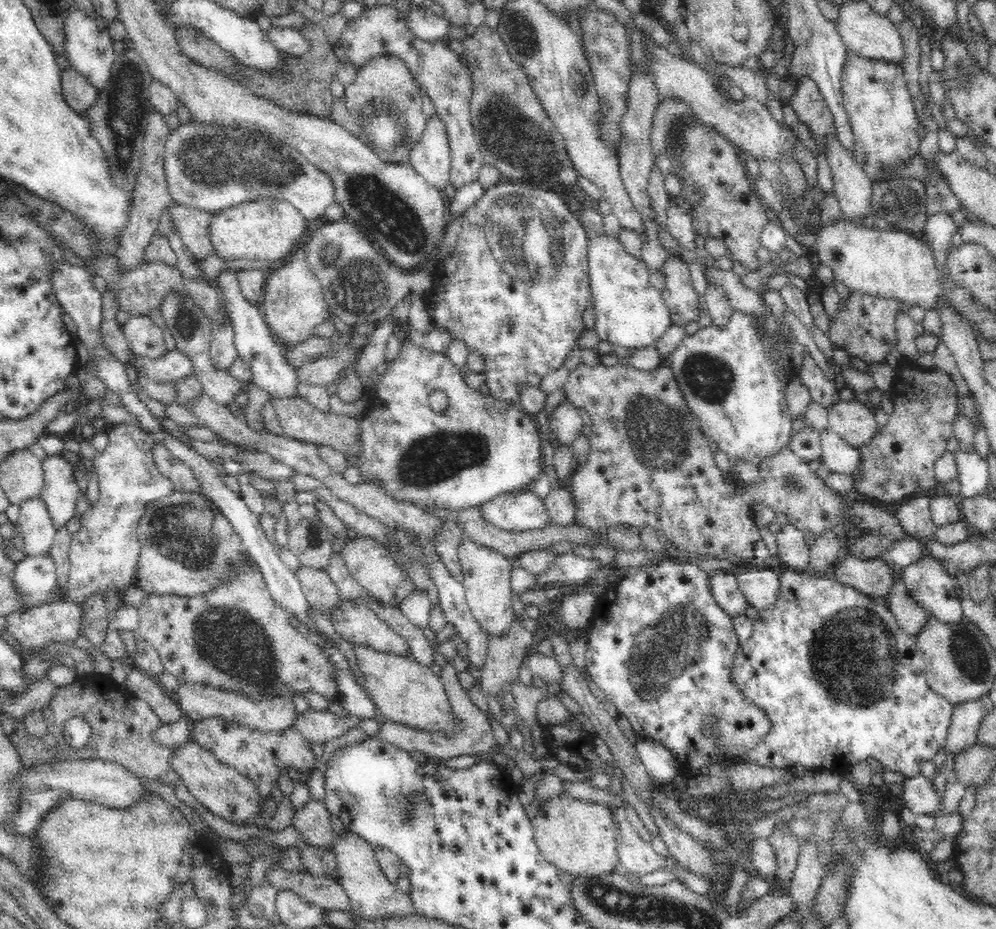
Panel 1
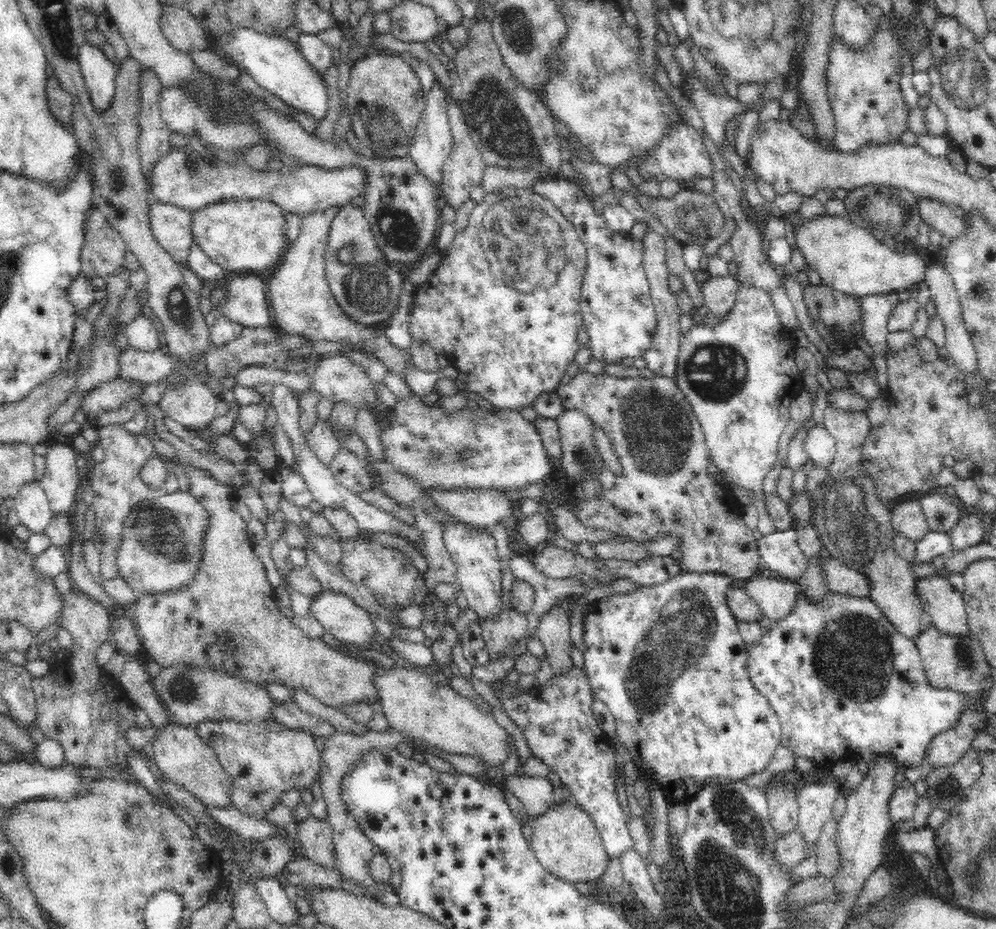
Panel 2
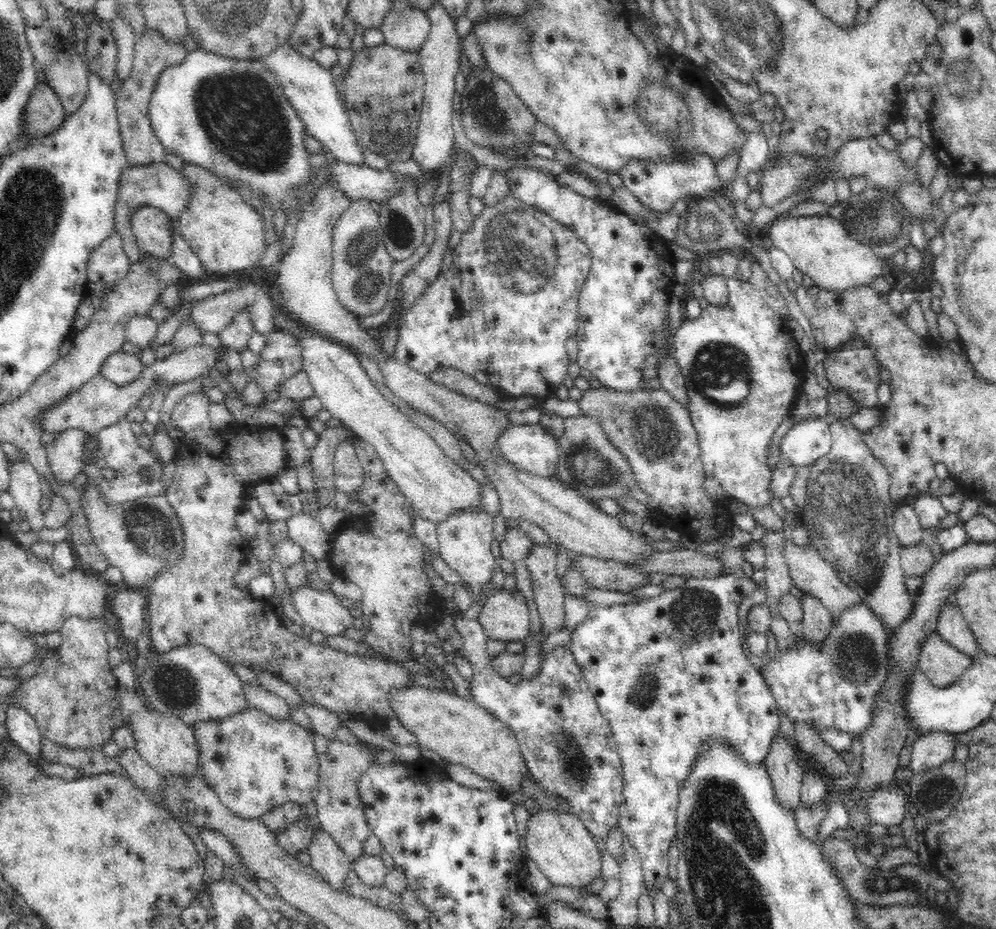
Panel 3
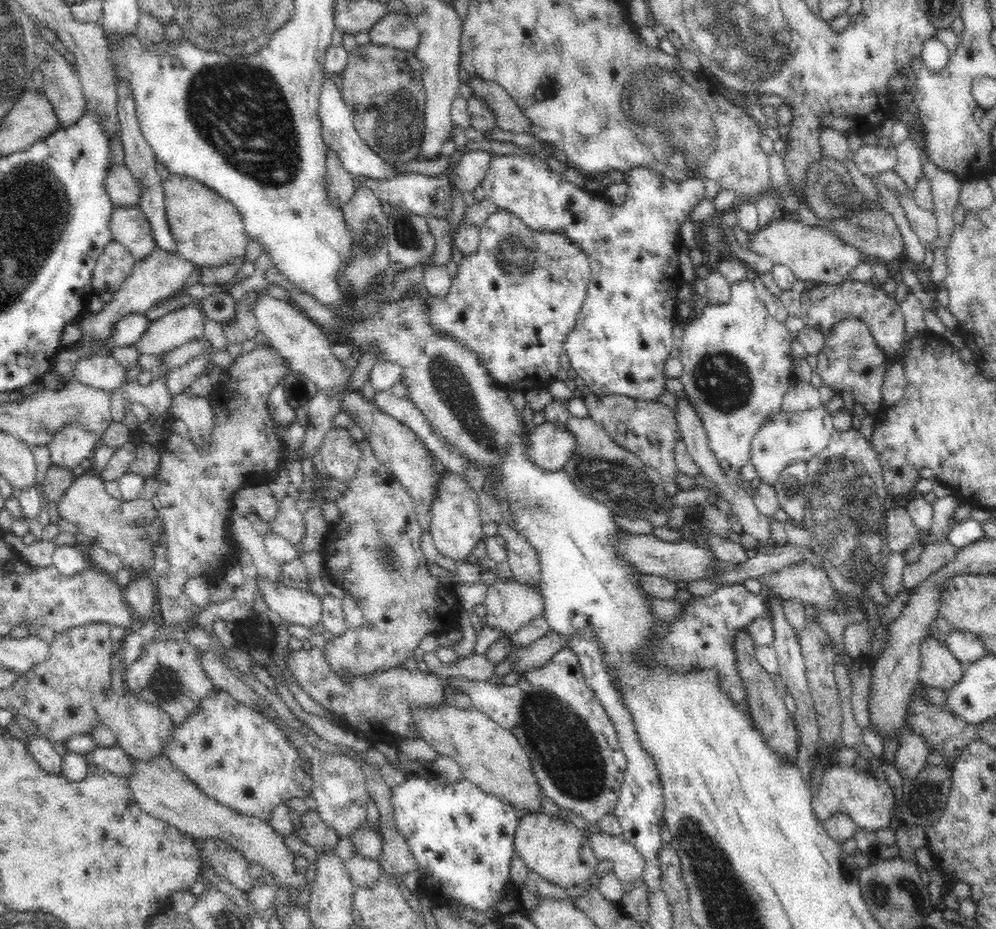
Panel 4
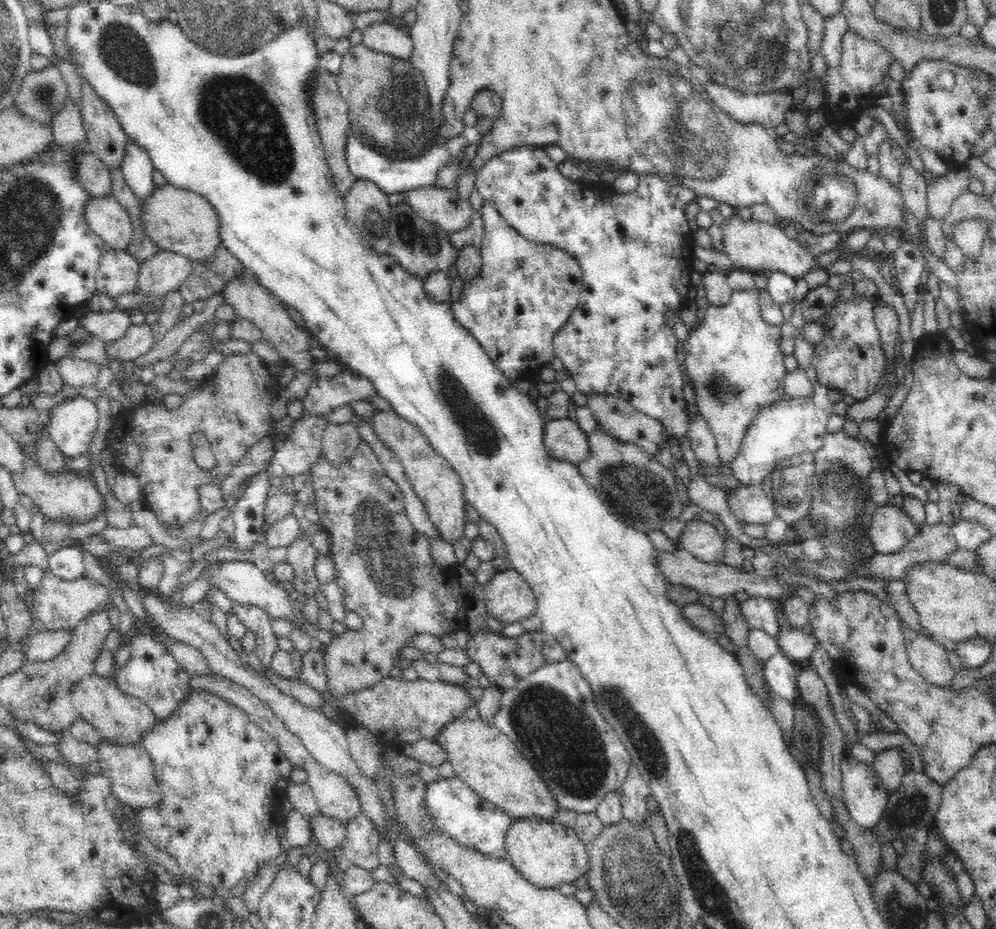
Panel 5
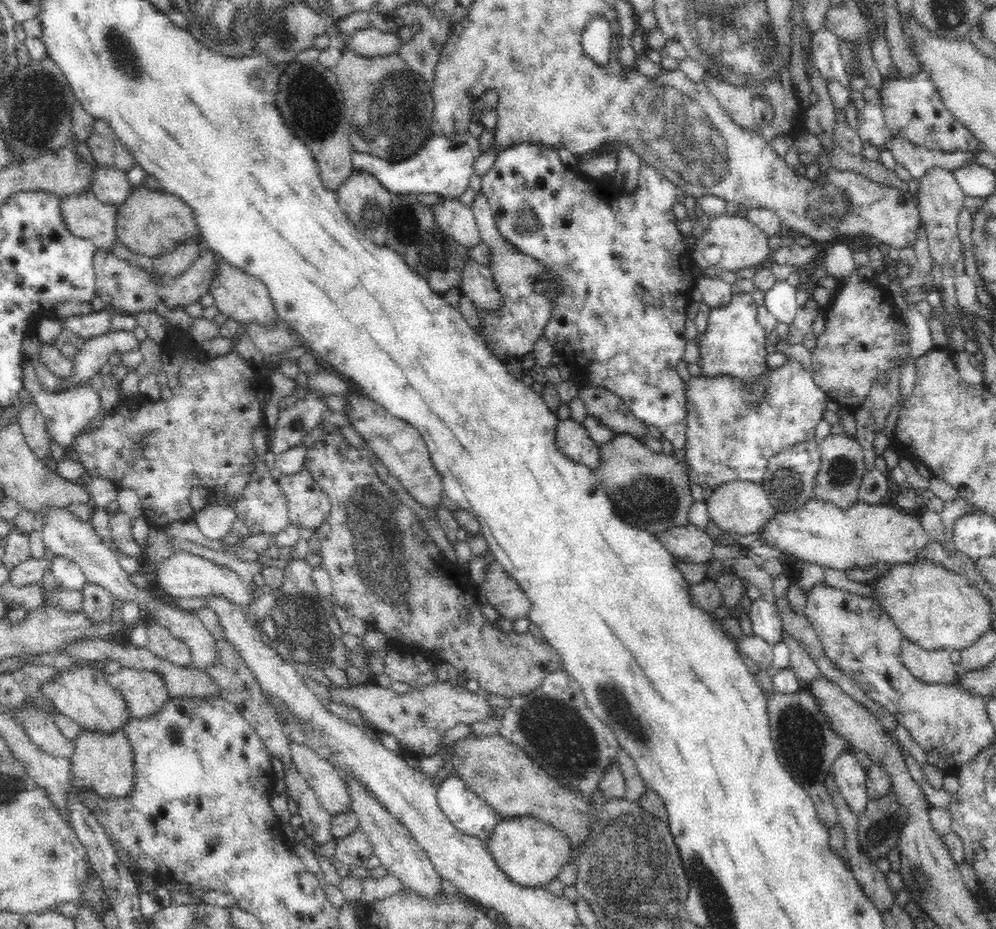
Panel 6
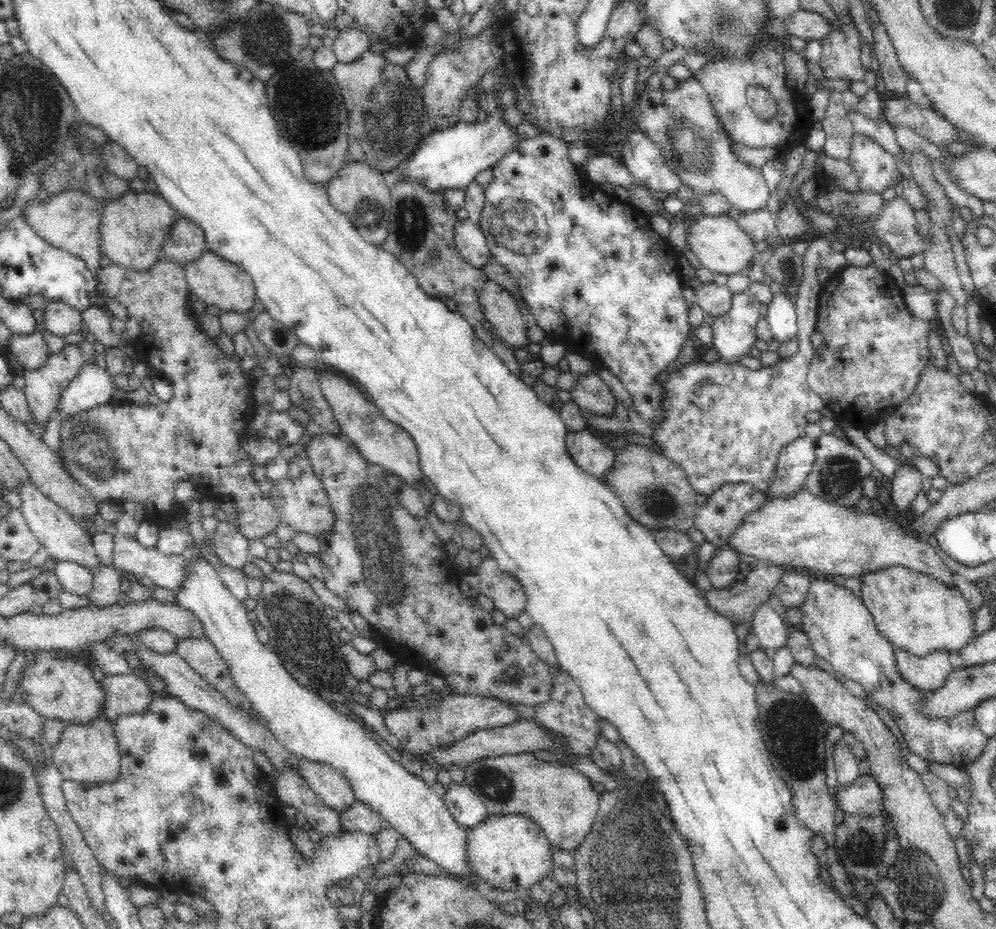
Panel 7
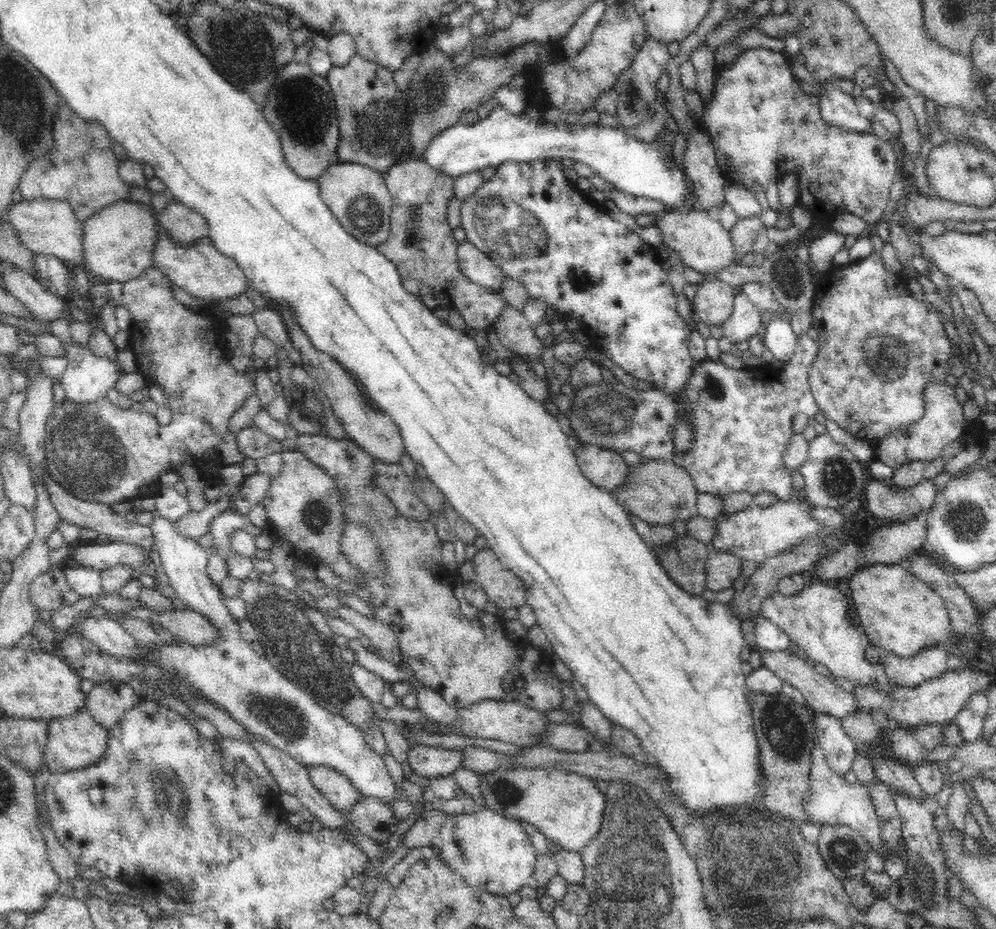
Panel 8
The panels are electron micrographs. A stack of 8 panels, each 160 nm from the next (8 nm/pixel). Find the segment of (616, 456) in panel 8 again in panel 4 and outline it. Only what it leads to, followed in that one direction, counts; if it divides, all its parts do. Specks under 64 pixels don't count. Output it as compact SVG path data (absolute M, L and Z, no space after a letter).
M565 423L532 425L528 436L525 456L546 473L562 470L576 447L576 438Z

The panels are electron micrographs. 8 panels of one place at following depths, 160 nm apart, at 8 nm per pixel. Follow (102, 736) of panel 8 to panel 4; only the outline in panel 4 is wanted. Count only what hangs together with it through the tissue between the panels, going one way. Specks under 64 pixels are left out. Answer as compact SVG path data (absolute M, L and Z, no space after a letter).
M164 756L151 758L151 761L134 759L133 766L134 774L128 778L128 785L132 788L131 797L135 798L148 814L196 839L212 838L224 841L228 848L236 849L250 864L258 862L266 872L272 872L276 878L274 885L280 888L290 886L298 890L306 886L304 874L294 872L292 852L288 852L282 835L278 836L268 821L237 813L212 800Z

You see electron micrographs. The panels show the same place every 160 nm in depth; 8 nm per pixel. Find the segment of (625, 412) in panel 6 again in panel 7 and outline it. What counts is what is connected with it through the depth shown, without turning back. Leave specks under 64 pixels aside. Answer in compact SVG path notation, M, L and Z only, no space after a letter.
M588 371L579 374L576 384L569 392L582 411L598 416L614 416L617 398L598 373Z

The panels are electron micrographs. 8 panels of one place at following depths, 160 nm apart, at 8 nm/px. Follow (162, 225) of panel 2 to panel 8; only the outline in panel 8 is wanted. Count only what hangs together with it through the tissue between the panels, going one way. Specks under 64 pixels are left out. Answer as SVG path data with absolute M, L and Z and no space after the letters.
M39 199L14 204L4 219L12 227L16 227L16 233L22 241L22 245L36 255L52 255L62 258L67 266L82 267L84 262L84 223L76 219L75 208L64 201Z

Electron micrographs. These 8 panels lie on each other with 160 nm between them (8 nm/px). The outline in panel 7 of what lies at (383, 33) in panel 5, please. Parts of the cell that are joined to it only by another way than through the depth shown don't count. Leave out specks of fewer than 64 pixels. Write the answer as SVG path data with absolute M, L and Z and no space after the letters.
M348 28L339 31L331 48L338 62L350 63L360 58L363 52L368 51L370 44L372 42L365 32L358 28Z

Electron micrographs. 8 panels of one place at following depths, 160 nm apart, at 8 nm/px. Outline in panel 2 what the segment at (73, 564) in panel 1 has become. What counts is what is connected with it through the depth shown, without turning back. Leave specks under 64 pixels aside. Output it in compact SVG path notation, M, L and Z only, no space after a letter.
M120 423L100 426L97 429L98 446L104 449L105 456L102 462L96 463L93 467L85 470L85 478L90 480L92 490L95 497L93 498L93 506L95 512L95 526L98 526L98 535L102 534L106 538L104 548L102 548L102 576L106 580L114 578L118 574L119 567L116 566L116 555L123 542L123 522L131 513L134 506L140 501L149 501L153 498L160 498L164 495L175 493L179 490L178 485L173 479L173 461L166 457L161 457L165 466L167 466L167 481L158 489L153 490L144 484L140 479L139 472L146 460L152 457L160 456L154 444L146 436L140 434L132 434L126 431Z

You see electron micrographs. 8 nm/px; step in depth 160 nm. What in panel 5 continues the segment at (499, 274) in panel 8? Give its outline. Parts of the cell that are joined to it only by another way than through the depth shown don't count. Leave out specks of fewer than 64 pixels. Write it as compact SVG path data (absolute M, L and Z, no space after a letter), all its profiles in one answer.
M418 187L404 192L408 204L426 222L432 222L446 233L465 230L475 214L469 200L460 199L456 190L443 187Z

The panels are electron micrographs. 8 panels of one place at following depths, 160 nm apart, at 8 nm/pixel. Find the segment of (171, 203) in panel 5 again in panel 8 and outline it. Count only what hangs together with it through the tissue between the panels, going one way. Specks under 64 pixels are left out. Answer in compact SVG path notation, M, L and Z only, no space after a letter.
M118 201L100 210L84 222L84 262L90 277L99 276L107 282L115 284L126 282L128 279L138 278L148 267L151 266L152 255L156 248L156 234L158 228L158 217L161 212L155 211L152 205L147 203L136 203L133 201Z

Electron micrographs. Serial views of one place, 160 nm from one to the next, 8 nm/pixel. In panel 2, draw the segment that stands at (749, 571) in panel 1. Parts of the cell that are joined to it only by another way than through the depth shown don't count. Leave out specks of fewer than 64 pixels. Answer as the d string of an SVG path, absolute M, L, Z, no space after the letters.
M760 572L741 582L741 585L762 609L762 614L770 621L778 622L792 610L792 602L796 602L798 587L788 579L762 576Z

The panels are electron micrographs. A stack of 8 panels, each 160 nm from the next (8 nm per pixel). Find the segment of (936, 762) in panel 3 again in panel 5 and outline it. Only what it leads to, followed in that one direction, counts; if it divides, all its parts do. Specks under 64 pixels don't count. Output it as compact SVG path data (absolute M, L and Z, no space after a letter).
M900 747L888 748L875 754L875 759L870 764L876 775L882 779L884 789L888 794L893 793L902 784L906 772L902 757L905 750Z

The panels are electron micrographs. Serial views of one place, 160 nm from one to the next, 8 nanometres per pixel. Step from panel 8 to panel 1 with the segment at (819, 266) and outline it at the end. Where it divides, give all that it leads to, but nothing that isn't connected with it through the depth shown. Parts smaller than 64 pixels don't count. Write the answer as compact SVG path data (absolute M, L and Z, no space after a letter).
M830 430L819 431L821 438L821 459L832 473L856 472L863 464L863 452L859 447L850 446L840 435Z

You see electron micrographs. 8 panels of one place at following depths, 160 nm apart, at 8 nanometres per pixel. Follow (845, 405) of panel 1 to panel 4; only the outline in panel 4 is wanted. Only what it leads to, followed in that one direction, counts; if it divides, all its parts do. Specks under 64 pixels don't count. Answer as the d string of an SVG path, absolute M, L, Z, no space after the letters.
M855 428L840 432L834 430L829 443L815 459L807 462L808 480L805 487L805 516L796 525L808 530L811 535L811 551L820 557L831 584L840 593L848 595L851 600L868 597L878 607L887 606L892 598L883 591L882 577L891 550L888 548L885 529L886 508L884 502L888 496L883 482L883 470L878 454L870 440L860 435Z

